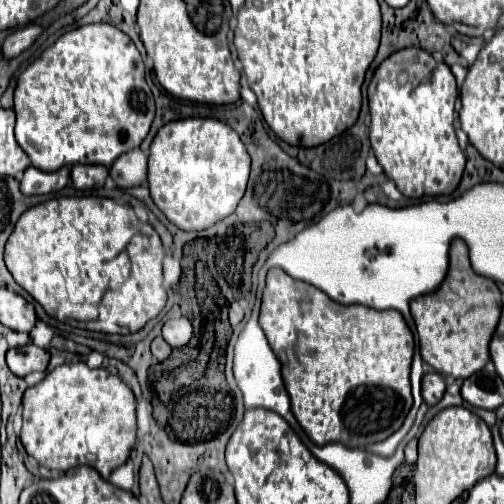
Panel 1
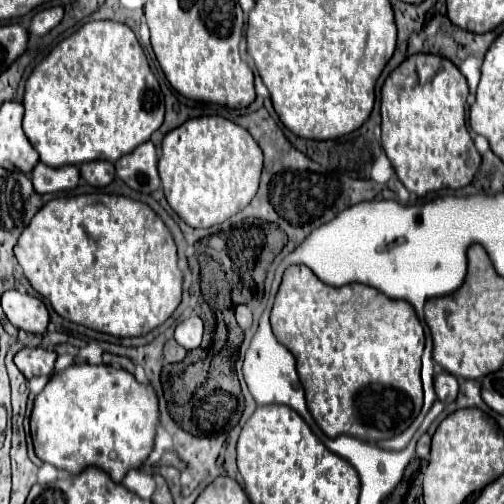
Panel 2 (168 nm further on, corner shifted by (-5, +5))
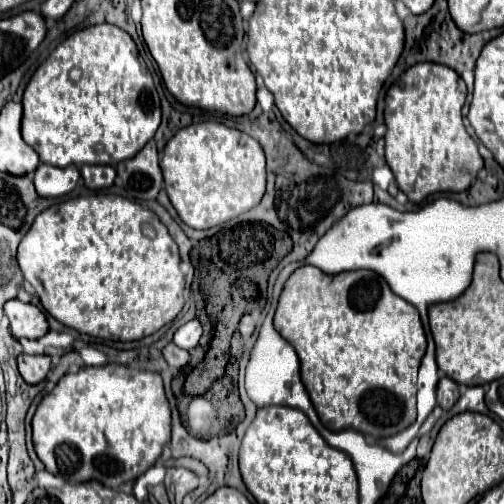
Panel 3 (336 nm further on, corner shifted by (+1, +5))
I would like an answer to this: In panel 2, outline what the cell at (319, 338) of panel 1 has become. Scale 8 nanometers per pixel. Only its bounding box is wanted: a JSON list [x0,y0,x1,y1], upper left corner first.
[271,266,425,442]

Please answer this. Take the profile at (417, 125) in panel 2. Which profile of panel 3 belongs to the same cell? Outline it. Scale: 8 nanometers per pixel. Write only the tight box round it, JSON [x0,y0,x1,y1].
[385,62,483,204]

